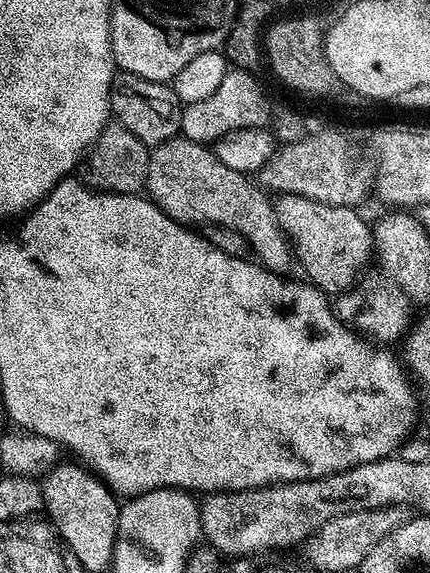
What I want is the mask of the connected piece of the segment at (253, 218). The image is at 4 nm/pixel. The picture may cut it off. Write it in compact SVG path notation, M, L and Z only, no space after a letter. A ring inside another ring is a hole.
M174 137L152 148L149 153L149 172L145 178L145 187L148 198L156 203L165 215L170 215L176 223L182 225L213 223L214 228L225 227L228 231L243 233L243 237L247 237L255 255L257 251L256 258L261 266L268 271L288 272L285 270L288 269L289 262L291 264L294 262L295 256L291 250L291 244L281 231L270 196L250 176L223 165L223 161L219 161L217 152L212 146L196 143L184 137Z

